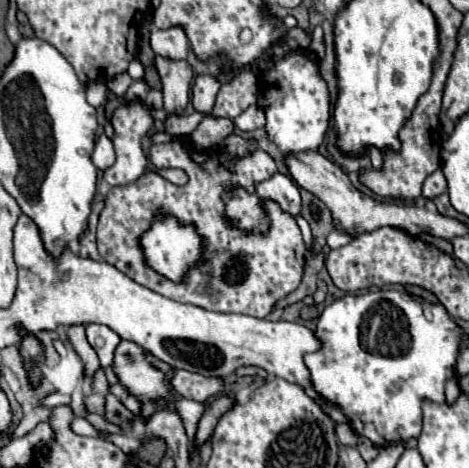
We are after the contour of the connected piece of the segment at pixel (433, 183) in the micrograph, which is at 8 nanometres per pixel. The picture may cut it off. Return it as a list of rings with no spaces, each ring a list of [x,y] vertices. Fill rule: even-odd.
[[[436,170],[434,174],[430,174],[424,184],[422,184],[422,196],[424,198],[436,198],[438,194],[442,194],[446,190],[446,178],[442,174],[442,170]]]

